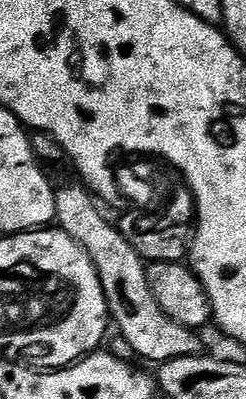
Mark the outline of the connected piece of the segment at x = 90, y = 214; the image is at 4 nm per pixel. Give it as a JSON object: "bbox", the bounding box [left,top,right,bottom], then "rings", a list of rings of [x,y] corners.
{"bbox":[55,184,202,364],"rings":[[[83,184],[68,185],[61,185],[56,190],[55,221],[58,223],[59,229],[67,232],[87,252],[88,259],[94,264],[94,268],[98,272],[98,280],[102,284],[102,292],[106,296],[111,321],[114,323],[115,329],[116,326],[120,329],[125,344],[138,357],[145,358],[146,361],[153,362],[153,364],[178,360],[182,356],[194,356],[201,353],[202,345],[199,333],[170,320],[170,316],[166,316],[166,312],[162,312],[158,300],[154,300],[154,292],[148,283],[148,266],[144,259],[138,256],[138,252],[134,252],[134,248],[130,248],[130,240],[126,240],[126,236],[122,236],[119,225],[112,223],[111,226],[104,219],[103,212],[96,207],[98,205],[97,199],[87,186]]]}

